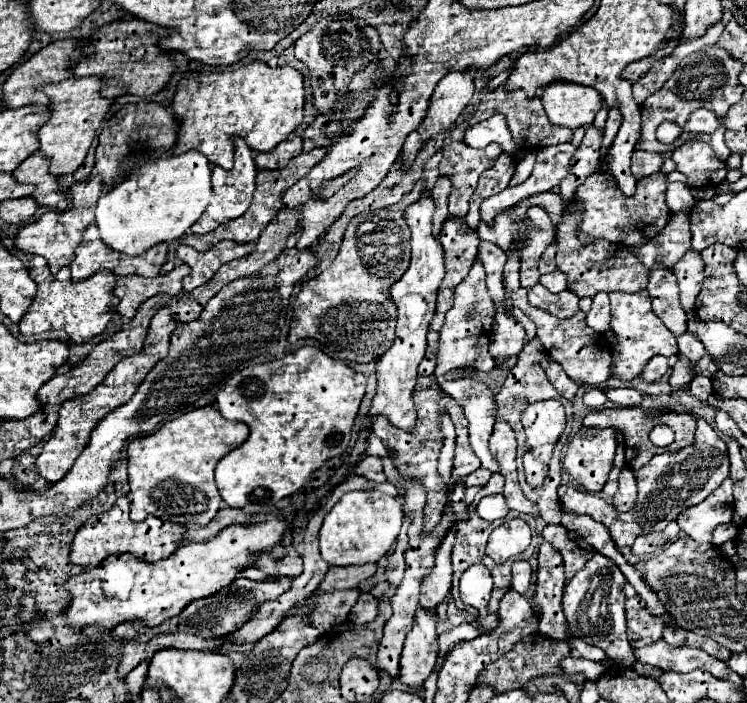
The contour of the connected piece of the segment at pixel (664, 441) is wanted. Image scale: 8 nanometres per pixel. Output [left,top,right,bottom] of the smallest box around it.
[649,426,675,448]

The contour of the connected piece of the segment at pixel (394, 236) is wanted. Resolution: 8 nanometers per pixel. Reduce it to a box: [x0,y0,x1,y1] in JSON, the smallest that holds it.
[289,154,441,362]

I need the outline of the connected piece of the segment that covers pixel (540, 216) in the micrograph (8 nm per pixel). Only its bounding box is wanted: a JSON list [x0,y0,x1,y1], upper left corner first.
[513,206,555,290]

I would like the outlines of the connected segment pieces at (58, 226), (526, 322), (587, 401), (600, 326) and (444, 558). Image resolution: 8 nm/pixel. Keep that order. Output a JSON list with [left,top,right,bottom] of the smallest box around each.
[[15,176,103,274],[513,308,535,342],[583,388,607,410],[587,292,611,334],[421,530,455,610]]

